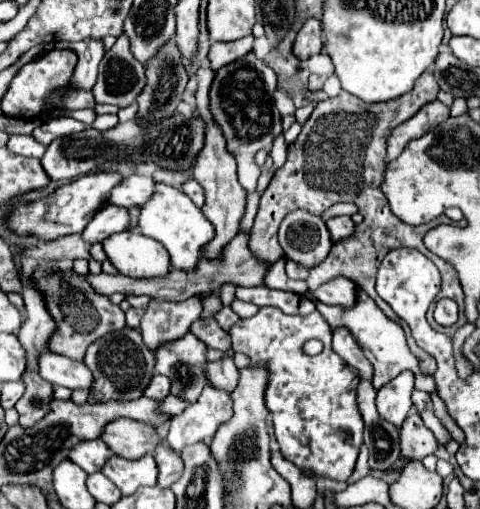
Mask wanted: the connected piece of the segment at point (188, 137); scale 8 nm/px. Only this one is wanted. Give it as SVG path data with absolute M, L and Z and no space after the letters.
M175 113L169 119L161 119L161 123L141 123L141 119L133 119L127 123L119 123L117 127L107 131L87 127L77 135L55 139L47 147L41 165L53 181L75 179L91 173L93 169L99 171L99 167L107 167L117 161L157 163L163 169L187 173L193 169L193 163L197 161L197 155L201 153L203 145L205 145L205 123L201 123L201 119L197 117L187 119Z

